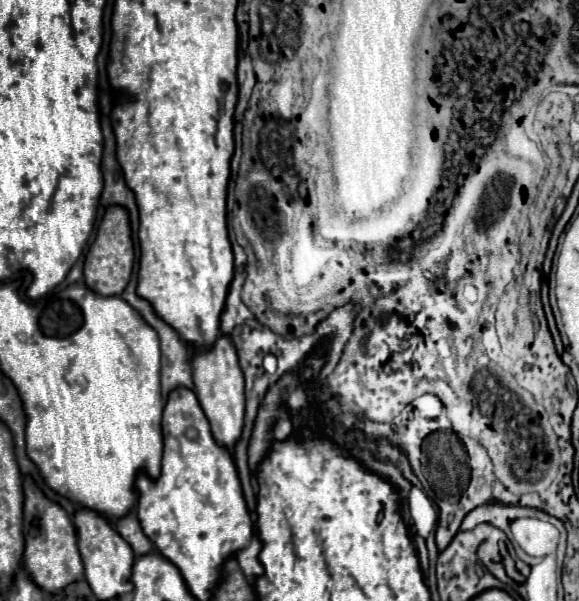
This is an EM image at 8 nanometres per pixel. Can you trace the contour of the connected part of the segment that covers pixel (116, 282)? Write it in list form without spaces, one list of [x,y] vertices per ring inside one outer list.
[[[112,205],[106,209],[102,223],[98,225],[98,233],[94,243],[90,245],[84,259],[84,281],[90,289],[100,295],[120,295],[130,281],[132,265],[134,265],[134,245],[130,237],[130,215],[124,207]]]

